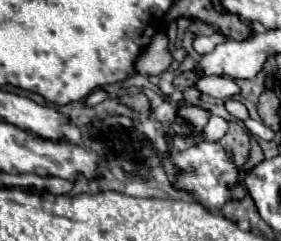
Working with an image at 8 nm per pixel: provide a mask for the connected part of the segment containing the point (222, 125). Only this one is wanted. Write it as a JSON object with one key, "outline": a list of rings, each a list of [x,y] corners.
{"outline":[[[211,115],[203,130],[203,139],[206,142],[217,142],[227,132],[228,122],[219,116]]]}

